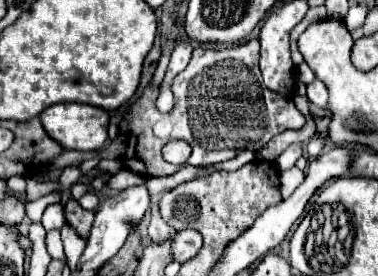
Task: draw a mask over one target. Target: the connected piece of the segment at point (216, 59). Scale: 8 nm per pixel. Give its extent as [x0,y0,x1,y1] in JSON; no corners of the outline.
[124,40,306,176]

